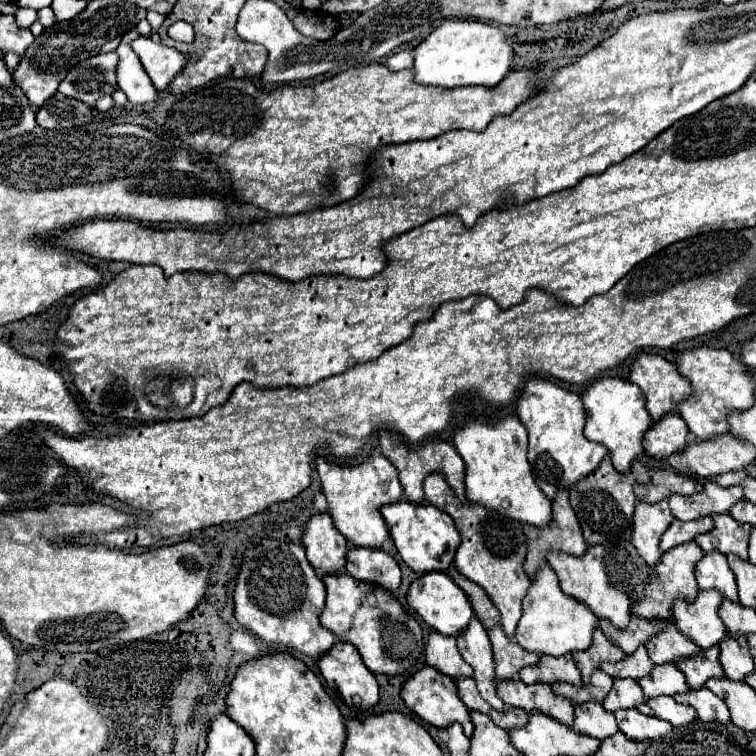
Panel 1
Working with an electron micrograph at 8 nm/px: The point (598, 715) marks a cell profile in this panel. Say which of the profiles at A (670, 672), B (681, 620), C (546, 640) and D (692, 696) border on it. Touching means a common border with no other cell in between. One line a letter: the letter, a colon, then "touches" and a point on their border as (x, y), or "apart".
A: apart
B: apart
C: apart
D: apart

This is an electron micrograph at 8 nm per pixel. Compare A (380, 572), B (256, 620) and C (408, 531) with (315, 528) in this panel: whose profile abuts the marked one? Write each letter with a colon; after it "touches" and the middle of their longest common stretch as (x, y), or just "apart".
A: touches (346, 559)
B: touches (309, 560)
C: apart

